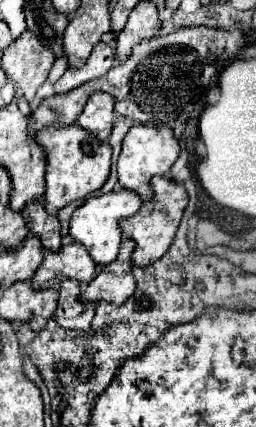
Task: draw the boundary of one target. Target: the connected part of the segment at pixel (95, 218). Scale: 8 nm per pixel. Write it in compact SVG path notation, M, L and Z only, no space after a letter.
M118 190L118 192L108 192L108 194L100 194L100 196L90 196L82 206L78 206L72 214L70 220L70 236L84 244L86 250L90 252L90 256L94 258L96 264L108 264L118 256L118 248L122 242L122 232L120 232L120 220L126 216L132 216L134 212L138 212L138 208L142 206L142 200L136 192L130 190Z

